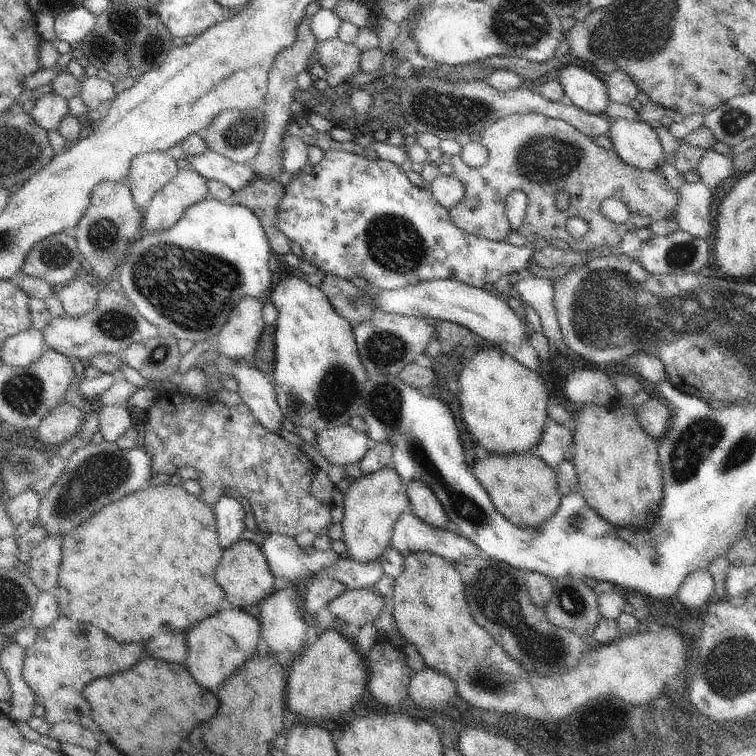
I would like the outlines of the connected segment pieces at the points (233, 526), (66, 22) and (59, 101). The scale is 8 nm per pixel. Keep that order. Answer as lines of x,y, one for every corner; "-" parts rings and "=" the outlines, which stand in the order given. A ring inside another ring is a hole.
225,494
214,506
219,543
223,549
231,547
241,539
246,522
244,507
235,498
=
83,6
71,10
65,15
57,16
54,21
55,39
78,47
78,42
82,41
95,27
96,19
97,17
=
46,93
36,100
29,115
44,130
57,130
59,122
69,114
68,100
56,93

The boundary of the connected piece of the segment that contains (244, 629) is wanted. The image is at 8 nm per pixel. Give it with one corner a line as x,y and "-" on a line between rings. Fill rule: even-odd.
225,606
189,629
184,666
200,686
216,692
228,675
238,670
243,662
258,655
258,650
264,647
259,638
260,631
259,619
241,608

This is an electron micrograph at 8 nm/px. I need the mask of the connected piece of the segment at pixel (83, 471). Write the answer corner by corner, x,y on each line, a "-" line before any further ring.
89,442
69,458
58,482
42,496
37,520
31,525
44,528
46,537
65,537
108,504
157,481
152,472
152,454
144,447
124,450
117,442

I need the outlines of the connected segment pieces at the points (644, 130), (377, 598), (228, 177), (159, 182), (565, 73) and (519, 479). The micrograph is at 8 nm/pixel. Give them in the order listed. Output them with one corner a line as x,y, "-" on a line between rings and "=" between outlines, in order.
615,119
610,123
606,135
626,164
641,171
661,171
667,158
657,132
649,123
634,119
=
348,589
328,606
334,616
346,623
362,628
372,624
381,613
388,599
372,589
=
210,148
199,155
182,155
188,160
190,167
196,169
208,180
222,181
233,191
244,188
250,180
256,177
251,165
238,163
222,153
217,153
=
165,151
142,153
132,158
125,184
139,210
146,210
154,195
178,174
176,161
=
573,62
561,70
559,81
567,102
593,115
605,116
605,110
611,100
607,83
600,80
598,75
=
531,452
510,453
504,456
488,454
478,458
471,465
472,474
492,499
495,509
512,524
535,525
550,518
558,508
561,495
558,494
556,473
549,464

